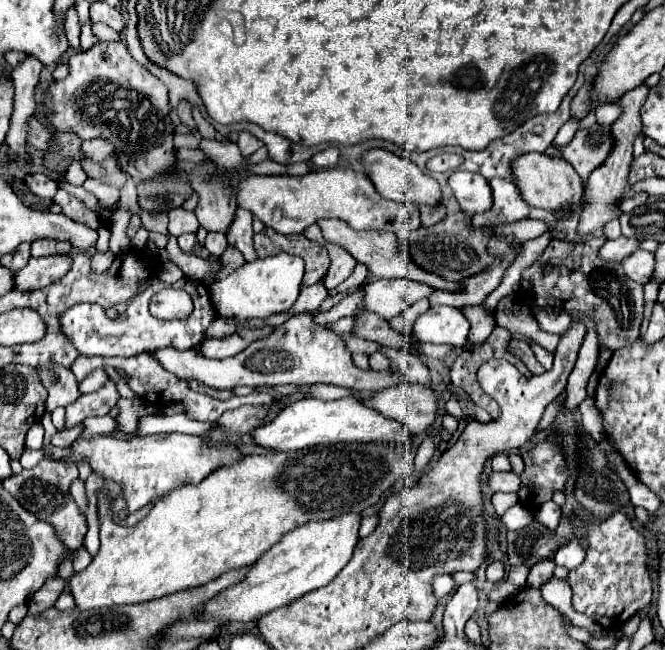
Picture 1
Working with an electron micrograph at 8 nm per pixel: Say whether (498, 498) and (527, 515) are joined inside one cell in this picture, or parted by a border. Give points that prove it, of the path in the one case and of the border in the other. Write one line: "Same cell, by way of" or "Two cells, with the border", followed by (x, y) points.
Two cells, with the border (499, 520), (512, 505), (520, 502)

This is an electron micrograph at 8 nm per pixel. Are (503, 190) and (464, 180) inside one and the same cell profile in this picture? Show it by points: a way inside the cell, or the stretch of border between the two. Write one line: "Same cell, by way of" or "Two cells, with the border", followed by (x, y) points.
Two cells, with the border (471, 216), (484, 214), (486, 211), (489, 211), (492, 208), (493, 199), (490, 181)

